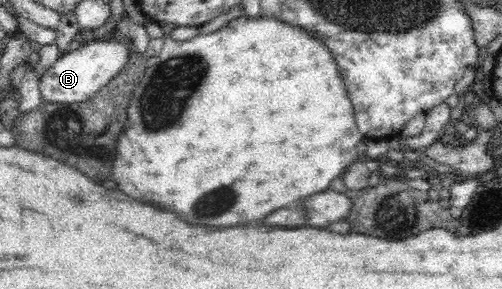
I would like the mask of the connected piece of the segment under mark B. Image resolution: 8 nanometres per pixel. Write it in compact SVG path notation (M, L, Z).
M116 32L113 37L89 41L59 57L40 78L39 89L42 101L74 104L93 98L97 91L107 85L124 68L133 49L125 36L118 35Z

